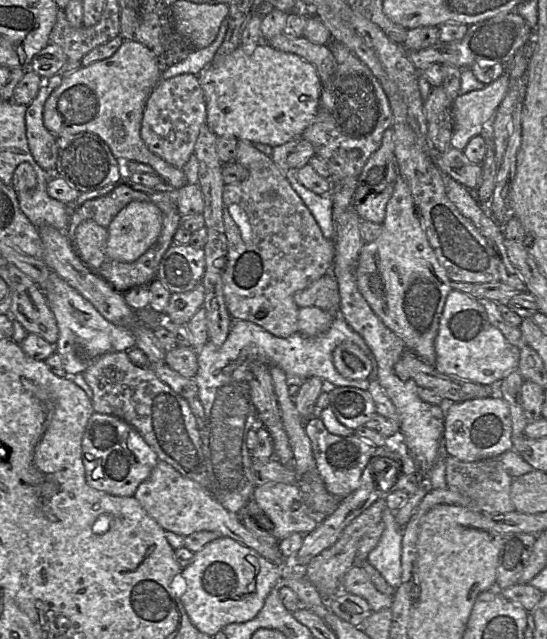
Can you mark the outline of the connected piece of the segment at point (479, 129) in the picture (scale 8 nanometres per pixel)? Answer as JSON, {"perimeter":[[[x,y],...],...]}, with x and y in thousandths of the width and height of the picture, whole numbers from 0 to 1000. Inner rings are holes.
{"perimeter":[[[929,111],[879,141],[839,147],[826,163],[824,230],[846,236],[857,219],[883,210],[920,156],[934,122]]]}

